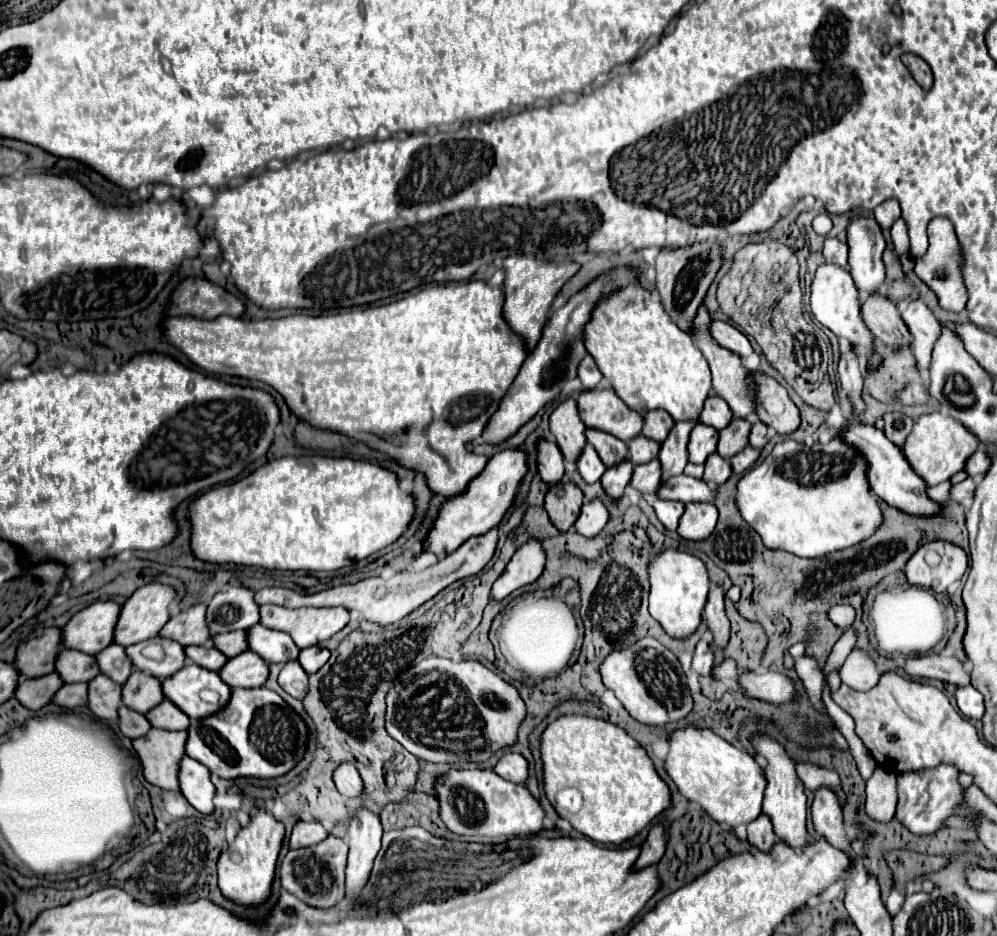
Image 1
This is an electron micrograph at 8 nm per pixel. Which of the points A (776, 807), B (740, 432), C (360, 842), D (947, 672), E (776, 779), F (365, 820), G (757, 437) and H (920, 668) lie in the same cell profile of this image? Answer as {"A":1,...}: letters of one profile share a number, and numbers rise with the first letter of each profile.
{"A":1,"B":2,"C":3,"D":4,"E":1,"F":3,"G":5,"H":4}

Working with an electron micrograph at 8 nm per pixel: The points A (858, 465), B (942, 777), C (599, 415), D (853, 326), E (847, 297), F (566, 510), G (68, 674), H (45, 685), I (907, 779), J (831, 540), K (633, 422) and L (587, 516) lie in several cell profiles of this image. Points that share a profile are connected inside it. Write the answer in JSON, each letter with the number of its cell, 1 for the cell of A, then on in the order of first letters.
{"A":1,"B":2,"C":3,"D":4,"E":4,"F":5,"G":6,"H":7,"I":2,"J":1,"K":3,"L":8}

